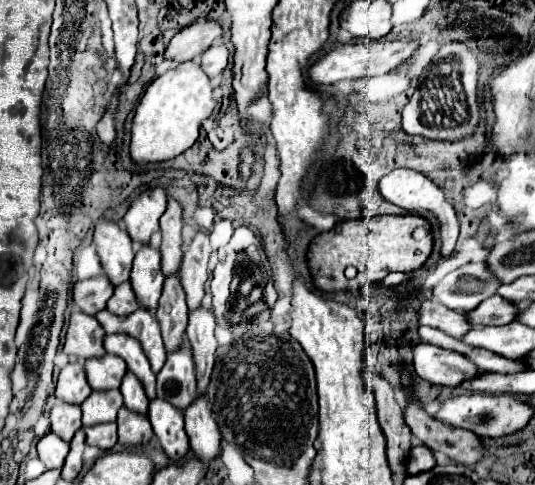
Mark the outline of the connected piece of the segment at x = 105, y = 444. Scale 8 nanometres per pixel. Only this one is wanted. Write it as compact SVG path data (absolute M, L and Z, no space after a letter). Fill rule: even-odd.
M96 424L96 426L88 426L84 428L86 432L86 444L90 446L98 446L100 450L108 452L116 446L118 436L116 436L116 424Z

